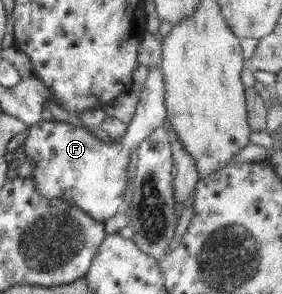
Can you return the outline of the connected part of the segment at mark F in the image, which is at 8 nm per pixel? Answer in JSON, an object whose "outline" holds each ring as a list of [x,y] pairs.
{"outline":[[[159,66],[149,68],[147,80],[139,86],[140,100],[136,112],[128,124],[125,134],[108,144],[98,138],[95,132],[89,132],[89,128],[81,128],[64,121],[43,121],[41,124],[30,126],[29,135],[24,141],[25,160],[35,161],[35,170],[31,174],[31,180],[36,181],[36,190],[45,197],[57,197],[71,205],[83,209],[97,221],[106,222],[108,218],[115,216],[116,212],[124,208],[125,191],[128,188],[127,166],[131,162],[133,152],[153,130],[166,122],[167,110],[165,108],[165,82],[163,72]]]}

